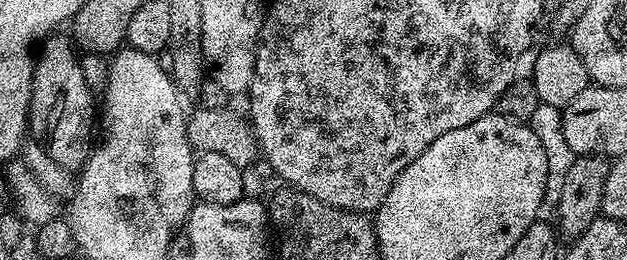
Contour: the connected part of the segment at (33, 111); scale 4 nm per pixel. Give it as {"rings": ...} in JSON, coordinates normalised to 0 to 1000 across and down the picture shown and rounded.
{"rings":[[[81,127],[65,154],[57,212],[45,504],[72,565],[89,635],[124,665],[144,608],[153,535],[153,365],[140,312],[134,312],[128,196],[116,146],[93,131],[99,127]]]}

